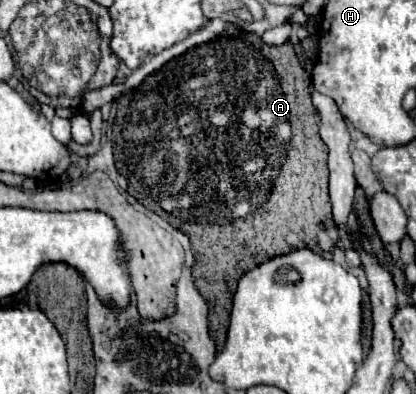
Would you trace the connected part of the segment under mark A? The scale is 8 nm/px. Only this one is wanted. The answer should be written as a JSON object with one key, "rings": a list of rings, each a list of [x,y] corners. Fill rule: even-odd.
{"rings":[[[227,24],[227,30],[219,38],[215,38],[215,40],[211,40],[207,44],[195,46],[193,50],[187,50],[185,54],[177,56],[175,60],[167,62],[155,74],[151,74],[141,86],[137,86],[137,88],[121,94],[121,98],[117,100],[117,104],[119,104],[117,116],[115,116],[115,122],[113,122],[113,152],[117,156],[117,168],[119,168],[119,172],[125,174],[125,178],[129,180],[127,192],[133,198],[137,198],[151,212],[153,212],[153,204],[157,204],[155,214],[159,214],[163,220],[167,220],[177,230],[185,232],[189,236],[189,240],[191,240],[193,254],[195,254],[193,280],[195,280],[197,290],[201,292],[201,296],[205,296],[205,300],[209,304],[211,334],[217,340],[215,344],[217,344],[219,352],[225,346],[223,334],[225,334],[227,324],[229,324],[227,318],[229,318],[229,312],[231,312],[237,280],[245,272],[249,272],[255,266],[263,264],[265,260],[269,260],[273,256],[287,254],[287,252],[297,250],[297,248],[311,248],[311,250],[327,256],[327,252],[321,248],[319,234],[323,232],[323,228],[337,230],[337,226],[331,224],[333,222],[331,200],[329,200],[329,194],[327,194],[327,178],[329,178],[327,152],[329,152],[329,148],[325,144],[315,144],[315,138],[319,136],[319,122],[321,122],[321,118],[319,118],[319,112],[311,104],[311,94],[309,94],[311,76],[299,64],[299,58],[295,54],[295,48],[293,48],[291,40],[287,40],[281,46],[269,46],[261,38],[257,38],[257,34],[251,34],[251,42],[249,42],[247,36],[239,36],[237,30],[241,30],[241,28],[237,28],[235,24]],[[119,128],[121,128],[125,144],[119,144]]]}

